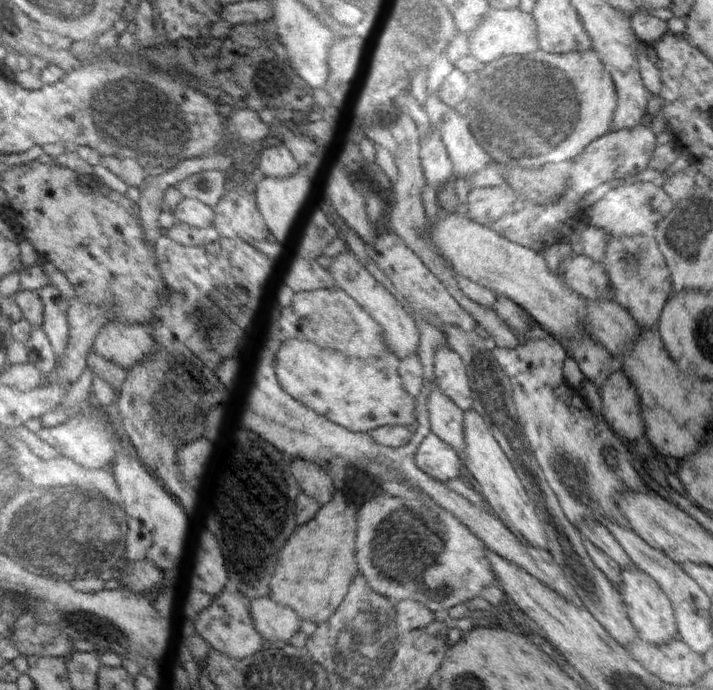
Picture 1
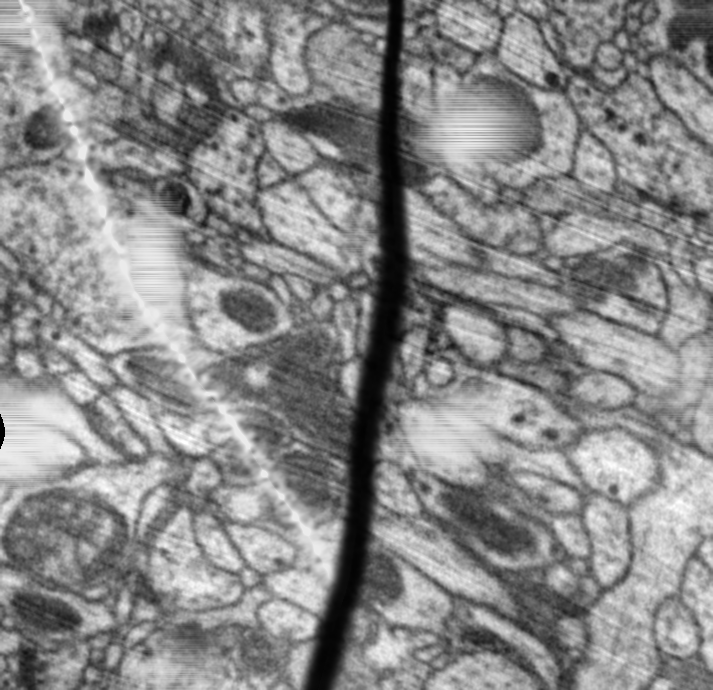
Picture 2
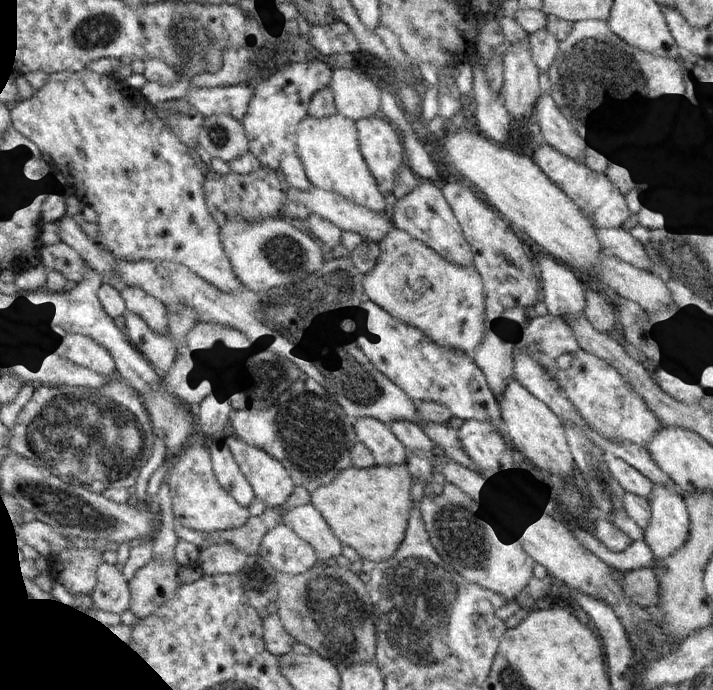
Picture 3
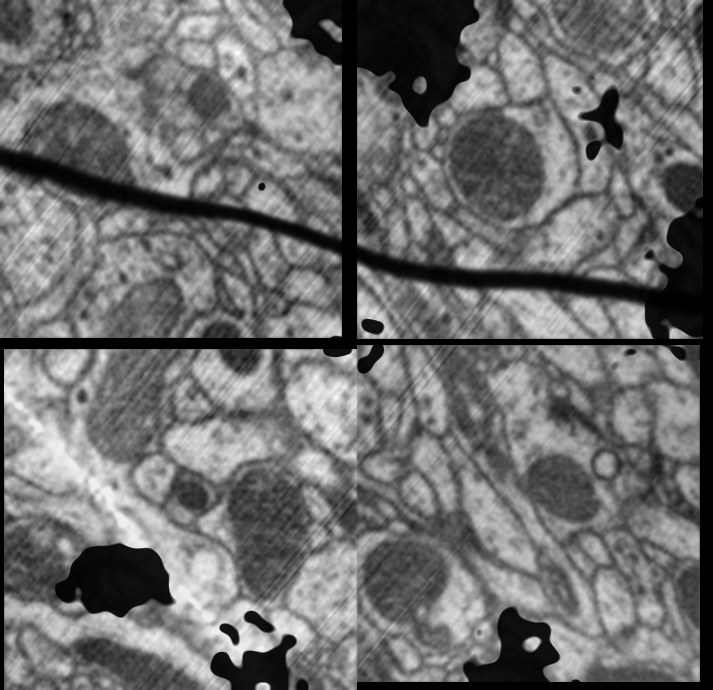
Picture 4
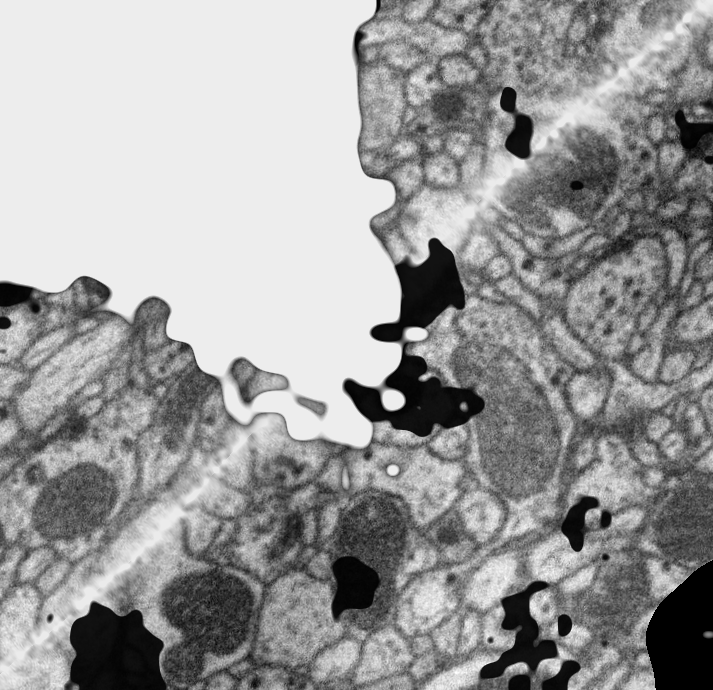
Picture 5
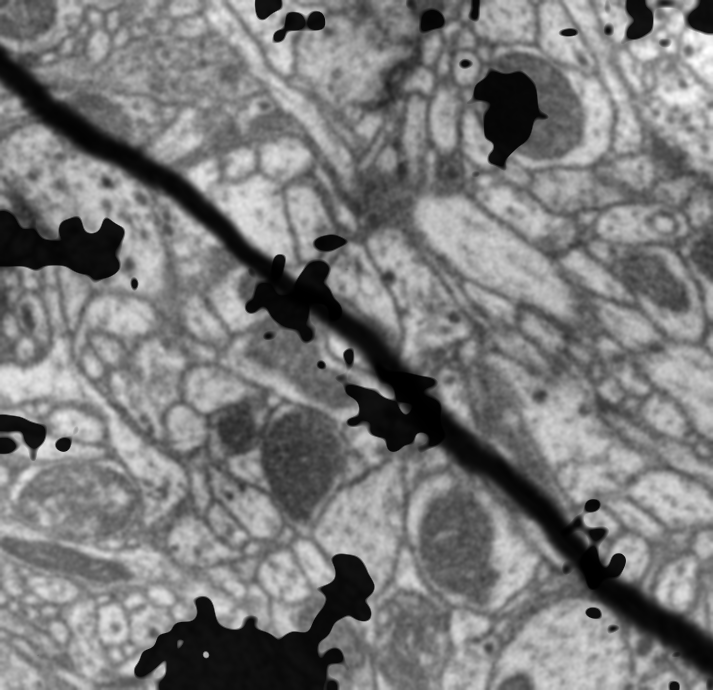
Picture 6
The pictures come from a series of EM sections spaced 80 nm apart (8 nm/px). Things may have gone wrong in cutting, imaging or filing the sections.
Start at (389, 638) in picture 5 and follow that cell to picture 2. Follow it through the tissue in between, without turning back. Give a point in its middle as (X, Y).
(288, 622)

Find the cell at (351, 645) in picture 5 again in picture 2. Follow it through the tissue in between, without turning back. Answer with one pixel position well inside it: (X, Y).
(296, 586)

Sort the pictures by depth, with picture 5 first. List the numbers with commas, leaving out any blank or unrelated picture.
5, 4, 1, 6, 3, 2

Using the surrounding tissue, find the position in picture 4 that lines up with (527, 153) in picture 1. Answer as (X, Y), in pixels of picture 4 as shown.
(499, 214)

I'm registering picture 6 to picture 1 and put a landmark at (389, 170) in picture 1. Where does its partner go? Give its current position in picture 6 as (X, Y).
(403, 152)

